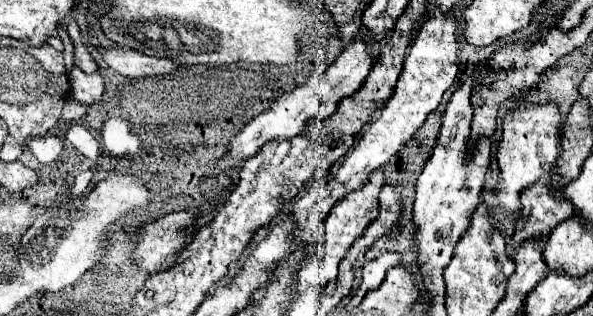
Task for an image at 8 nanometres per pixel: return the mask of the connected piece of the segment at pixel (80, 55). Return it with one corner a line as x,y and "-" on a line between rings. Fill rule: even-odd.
70,28
68,32
70,32
70,38
72,38
72,42
74,42
74,66
78,66
84,74
96,72
98,66
96,66
96,62
92,60
90,52
88,52
84,40
82,40
82,36
80,36
74,28

